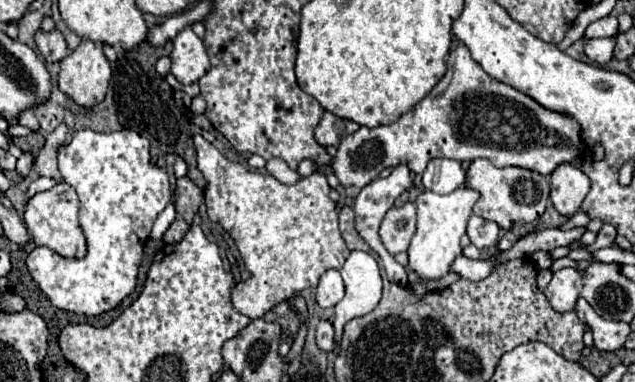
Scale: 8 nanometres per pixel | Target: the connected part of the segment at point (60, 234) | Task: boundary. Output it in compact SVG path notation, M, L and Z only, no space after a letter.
M57 183L53 189L37 193L25 203L23 219L35 245L45 245L63 257L85 257L87 243L79 227L77 213L79 213L79 199L75 189L67 183Z

